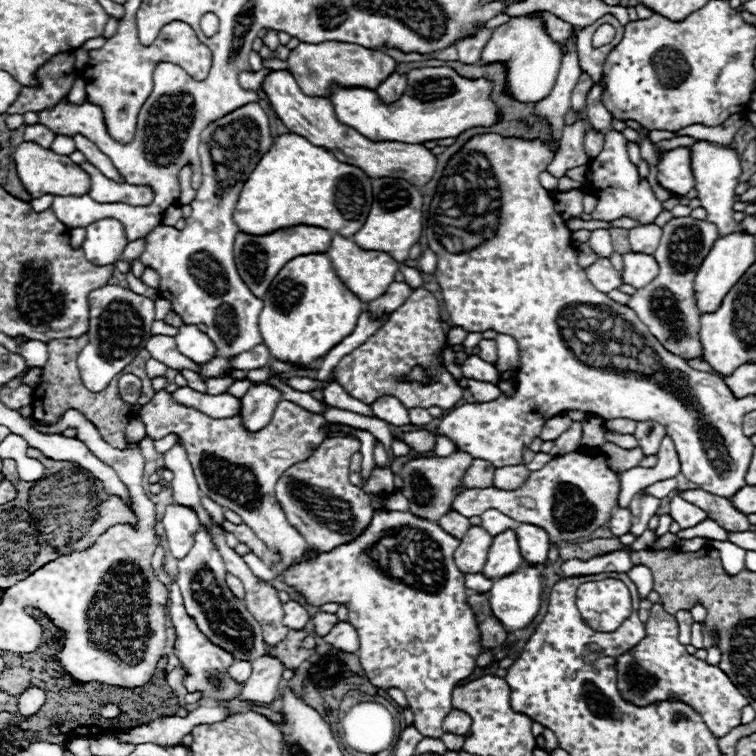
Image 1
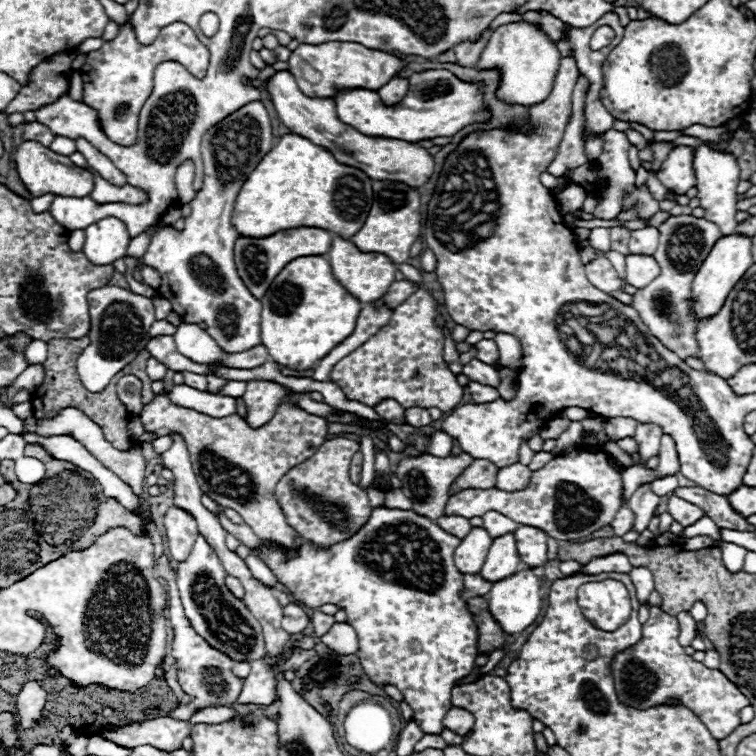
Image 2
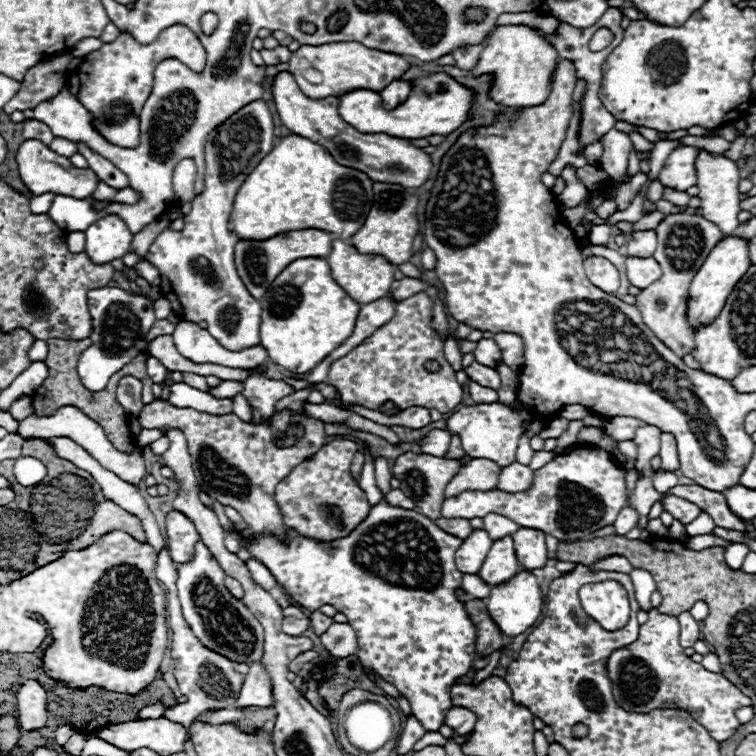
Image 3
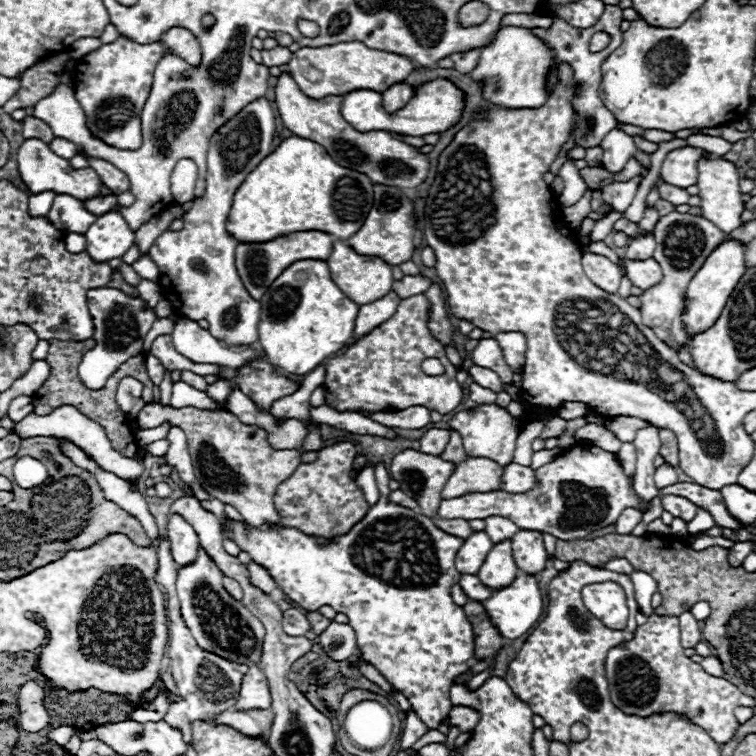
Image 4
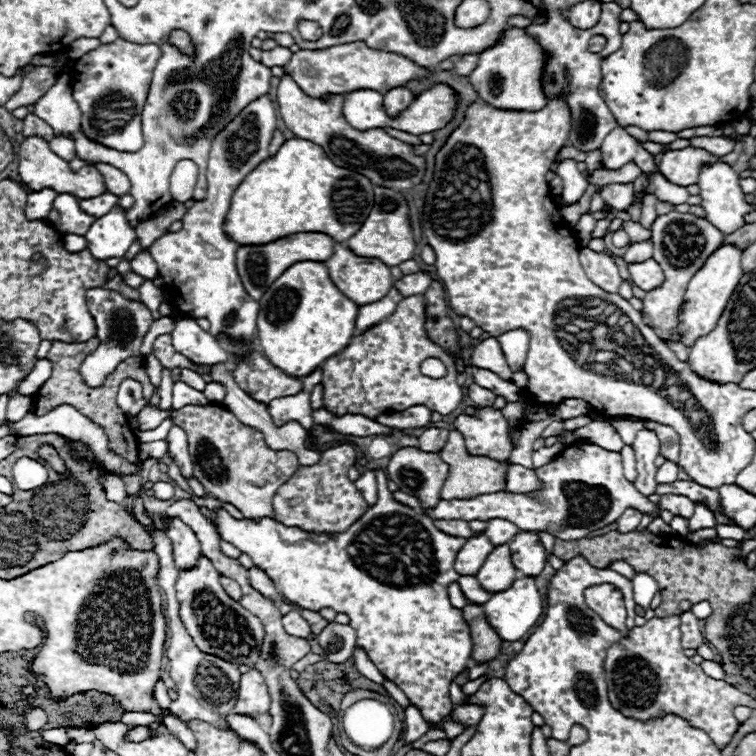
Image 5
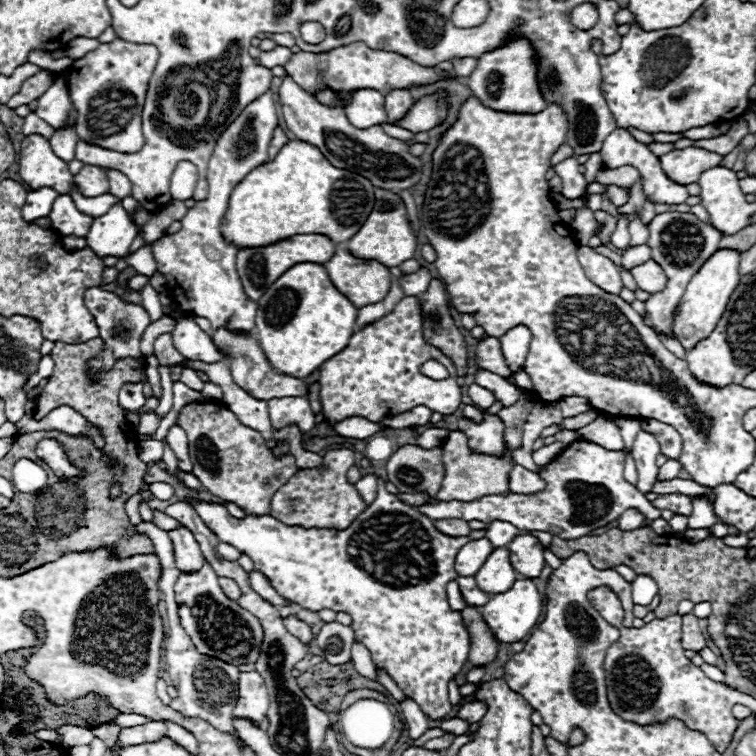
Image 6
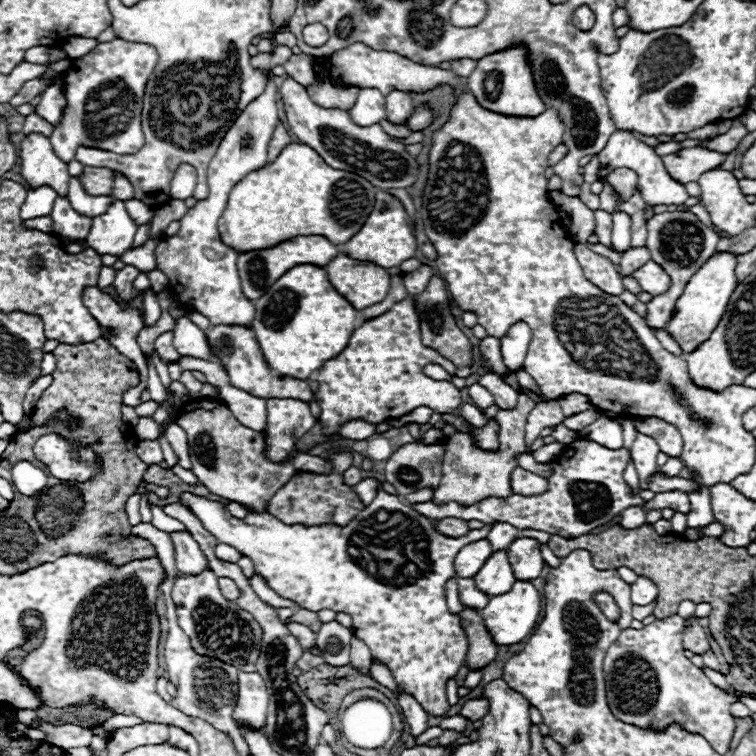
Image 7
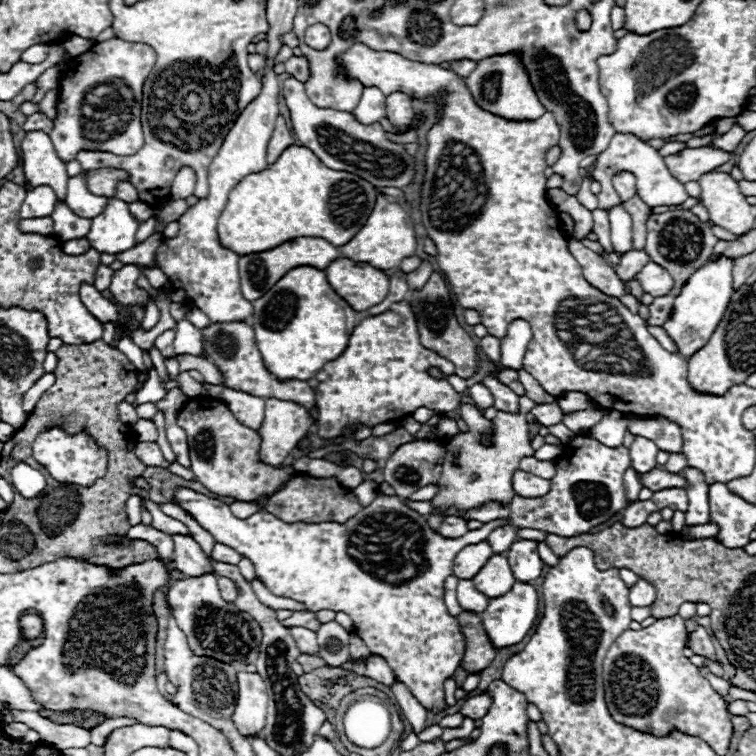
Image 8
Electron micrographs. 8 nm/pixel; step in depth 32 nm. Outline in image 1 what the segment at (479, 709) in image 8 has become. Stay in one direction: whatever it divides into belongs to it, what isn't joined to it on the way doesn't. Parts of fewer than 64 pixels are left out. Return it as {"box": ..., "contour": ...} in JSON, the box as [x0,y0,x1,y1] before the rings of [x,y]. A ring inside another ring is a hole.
{"box":[444,708,472,736],"contour":[[[452,708],[450,714],[444,718],[444,730],[452,734],[466,736],[470,732],[470,726],[472,726],[472,718],[458,708]]]}

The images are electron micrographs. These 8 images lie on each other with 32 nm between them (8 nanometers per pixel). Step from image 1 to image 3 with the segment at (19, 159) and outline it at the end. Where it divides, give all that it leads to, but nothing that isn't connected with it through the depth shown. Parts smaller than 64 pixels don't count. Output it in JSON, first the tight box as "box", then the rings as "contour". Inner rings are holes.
{"box":[16,140,98,198],"contour":[[[24,140],[16,152],[18,172],[22,182],[32,194],[44,194],[46,190],[54,194],[66,194],[74,198],[90,198],[96,192],[98,176],[90,168],[74,168],[68,158],[54,154],[46,144],[40,140]]]}

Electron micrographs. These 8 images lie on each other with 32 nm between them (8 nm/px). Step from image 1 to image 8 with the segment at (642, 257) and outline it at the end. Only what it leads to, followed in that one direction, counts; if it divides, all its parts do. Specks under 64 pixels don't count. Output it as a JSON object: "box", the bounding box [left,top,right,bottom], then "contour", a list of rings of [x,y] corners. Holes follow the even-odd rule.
{"box":[636,262,674,296],"contour":[[[648,262],[640,270],[640,274],[636,274],[636,280],[640,282],[642,290],[652,294],[652,296],[666,296],[674,288],[672,276],[656,262]]]}

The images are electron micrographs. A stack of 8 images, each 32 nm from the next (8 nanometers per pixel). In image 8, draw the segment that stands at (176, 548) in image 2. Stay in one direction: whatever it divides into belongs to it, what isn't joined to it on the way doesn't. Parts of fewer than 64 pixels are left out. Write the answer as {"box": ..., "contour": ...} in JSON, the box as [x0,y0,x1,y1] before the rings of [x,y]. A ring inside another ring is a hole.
{"box":[172,536,214,576],"contour":[[[172,536],[174,538],[174,564],[186,576],[202,576],[214,574],[210,558],[202,552],[202,548],[188,536]]]}

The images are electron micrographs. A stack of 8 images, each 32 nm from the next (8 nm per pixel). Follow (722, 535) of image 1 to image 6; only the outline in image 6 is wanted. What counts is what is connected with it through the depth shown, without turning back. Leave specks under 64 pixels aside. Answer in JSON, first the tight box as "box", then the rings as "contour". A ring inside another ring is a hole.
{"box":[688,496,716,528],"contour":[[[706,496],[692,498],[692,514],[688,516],[688,528],[710,528],[716,524],[716,516],[712,510],[712,504]]]}

